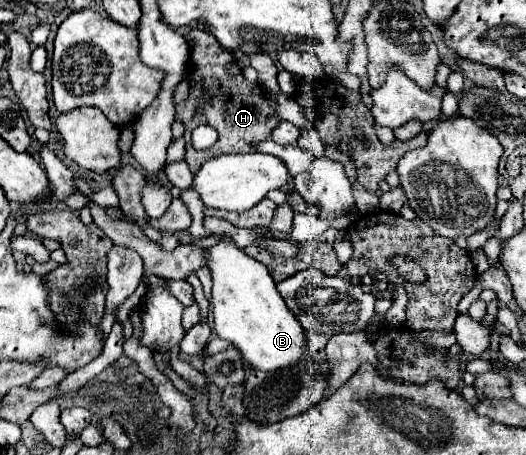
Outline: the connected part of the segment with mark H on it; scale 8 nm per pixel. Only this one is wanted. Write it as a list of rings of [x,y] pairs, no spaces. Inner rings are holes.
[[[192,29],[190,35],[194,37],[194,49],[190,53],[190,83],[192,83],[192,93],[190,99],[176,105],[176,119],[184,121],[186,131],[184,131],[184,139],[186,139],[186,157],[184,161],[190,165],[190,171],[196,173],[200,169],[200,165],[204,161],[208,161],[210,157],[218,157],[222,153],[228,151],[244,151],[244,153],[252,153],[256,151],[250,141],[262,141],[270,137],[270,129],[274,129],[274,125],[280,123],[280,119],[274,113],[274,104],[264,94],[260,94],[258,85],[248,85],[244,81],[242,75],[230,77],[226,73],[226,63],[234,61],[234,57],[222,49],[218,45],[218,41],[200,29]],[[202,85],[208,89],[208,93],[212,95],[210,101],[202,101]],[[250,91],[258,91],[259,94],[254,94]],[[198,123],[206,123],[212,125],[218,131],[218,141],[204,151],[196,151],[192,147],[190,141],[190,133]]]

